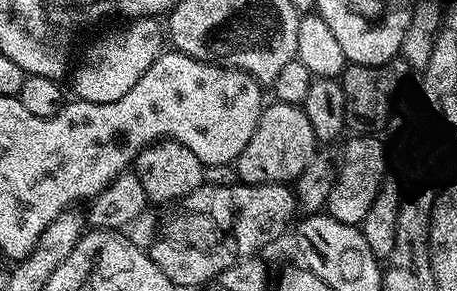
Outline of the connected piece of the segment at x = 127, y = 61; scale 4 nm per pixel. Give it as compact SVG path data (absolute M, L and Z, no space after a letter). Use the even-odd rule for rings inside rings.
M157 18L149 19L132 19L123 22L122 27L118 27L115 31L107 33L103 39L98 39L86 51L86 56L82 59L82 64L75 66L72 71L72 79L74 75L74 95L84 101L92 101L93 103L107 103L108 101L120 101L120 97L124 97L124 93L128 93L128 89L132 89L132 85L136 85L136 81L140 81L140 77L144 77L146 70L151 67L158 56L164 50L164 27L162 27Z

